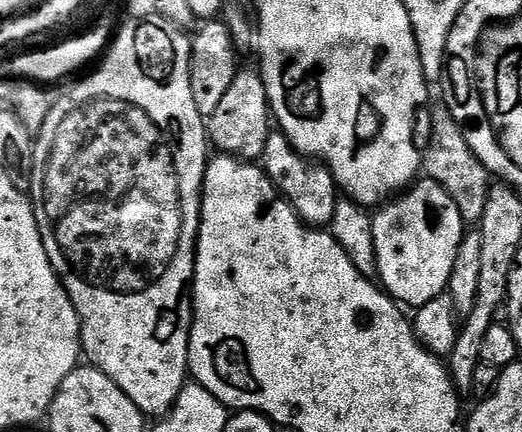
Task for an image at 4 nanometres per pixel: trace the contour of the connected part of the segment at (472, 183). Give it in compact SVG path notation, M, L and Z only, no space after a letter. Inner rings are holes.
M436 106L431 114L431 139L421 158L422 169L430 181L449 192L449 200L457 204L457 212L461 212L461 220L465 224L478 224L485 212L485 196L489 194L493 176L487 171L485 164L481 164L477 156L473 156L473 148L469 148L457 120L453 120L446 106Z

